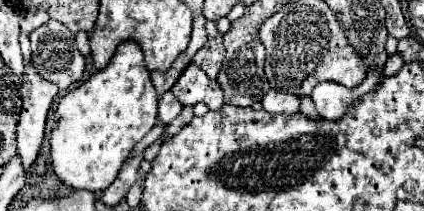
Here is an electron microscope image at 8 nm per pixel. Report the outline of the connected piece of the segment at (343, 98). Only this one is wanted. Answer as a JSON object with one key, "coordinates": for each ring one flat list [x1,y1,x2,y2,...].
{"coordinates":[[381,67,377,69,377,75,375,71,369,73,369,77,353,89,347,89,337,83,319,83,313,89,311,99,315,101,317,111,323,119,339,121,347,113,347,109,353,109,353,105,357,105,359,99,377,85,377,77,381,77]]}

